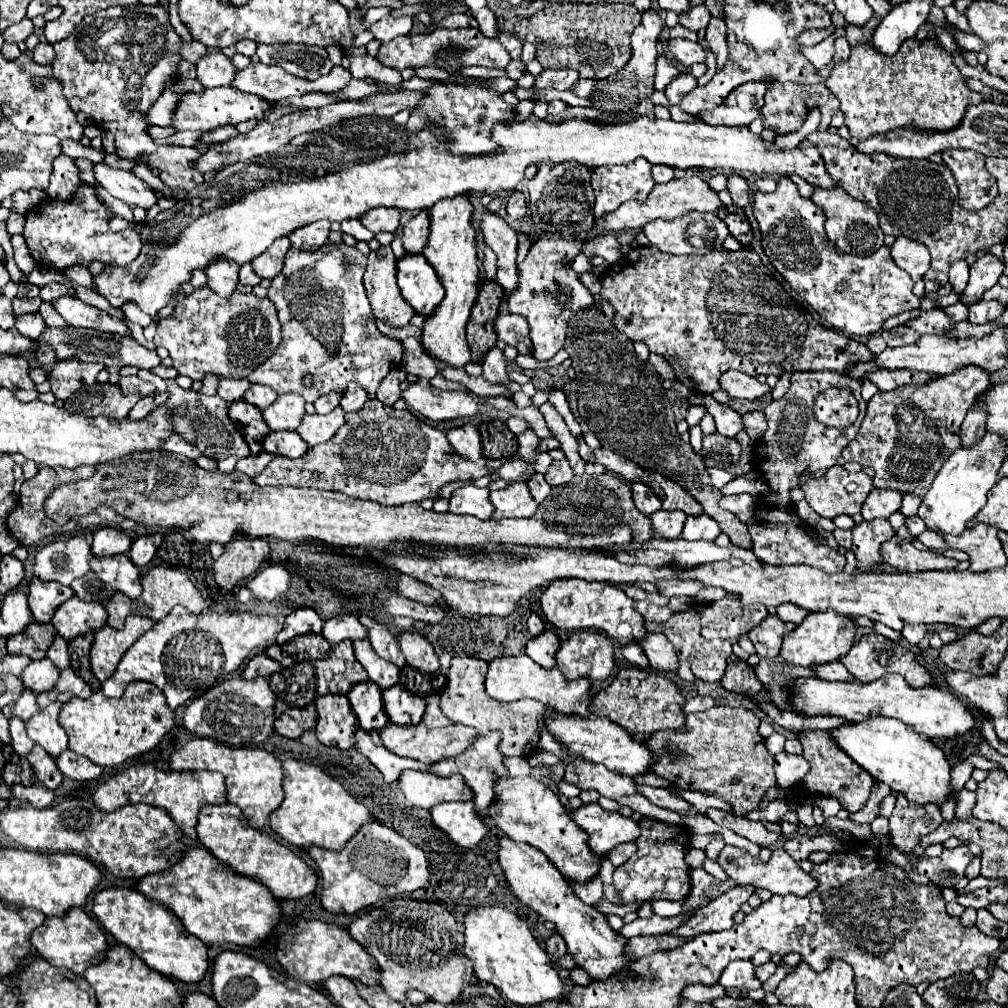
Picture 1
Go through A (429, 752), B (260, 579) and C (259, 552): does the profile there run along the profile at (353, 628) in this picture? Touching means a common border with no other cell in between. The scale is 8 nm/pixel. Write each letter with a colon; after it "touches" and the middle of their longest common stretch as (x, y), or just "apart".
A: apart
B: apart
C: apart

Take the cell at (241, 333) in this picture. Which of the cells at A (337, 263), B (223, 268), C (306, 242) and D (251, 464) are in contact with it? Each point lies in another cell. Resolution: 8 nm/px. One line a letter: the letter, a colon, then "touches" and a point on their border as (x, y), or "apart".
A: touches (280, 338)
B: touches (217, 293)
C: apart
D: apart

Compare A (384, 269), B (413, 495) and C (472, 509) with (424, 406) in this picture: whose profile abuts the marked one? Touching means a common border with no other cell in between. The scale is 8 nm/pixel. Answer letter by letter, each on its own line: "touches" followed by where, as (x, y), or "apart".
A: apart
B: touches (416, 413)
C: apart

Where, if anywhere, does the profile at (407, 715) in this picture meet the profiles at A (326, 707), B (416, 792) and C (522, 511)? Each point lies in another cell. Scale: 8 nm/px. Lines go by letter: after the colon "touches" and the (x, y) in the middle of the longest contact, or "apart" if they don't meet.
A: apart
B: apart
C: apart

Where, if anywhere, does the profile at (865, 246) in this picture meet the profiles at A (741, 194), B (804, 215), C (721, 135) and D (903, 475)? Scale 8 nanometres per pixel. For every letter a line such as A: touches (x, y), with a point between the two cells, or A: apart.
A: apart
B: touches (832, 242)
C: touches (824, 187)
D: apart

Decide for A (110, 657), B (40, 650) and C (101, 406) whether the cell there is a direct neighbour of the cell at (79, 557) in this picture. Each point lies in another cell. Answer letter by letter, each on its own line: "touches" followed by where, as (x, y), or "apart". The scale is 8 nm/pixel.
A: apart
B: apart
C: apart

